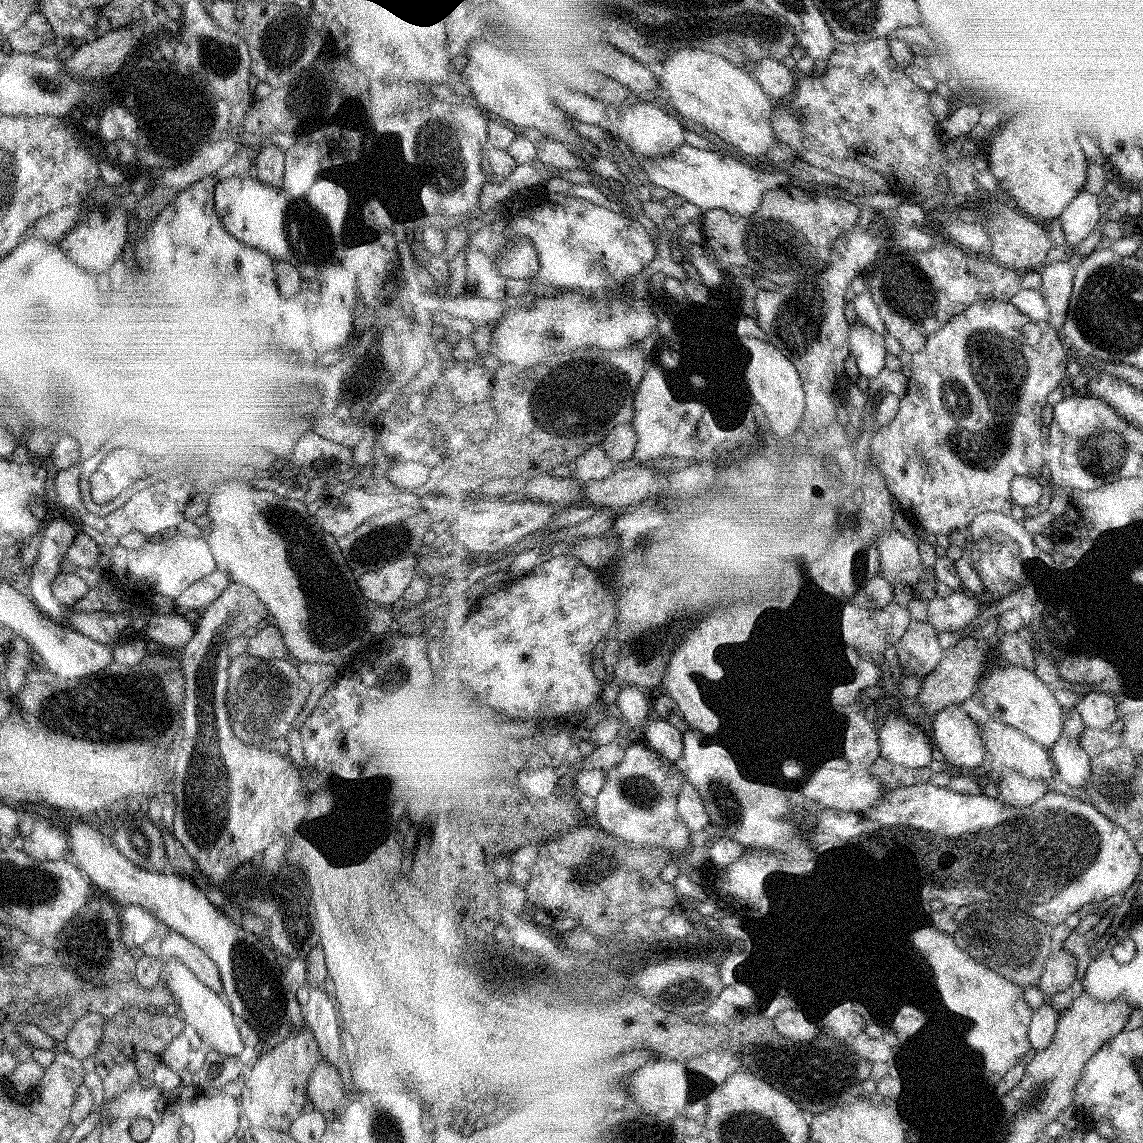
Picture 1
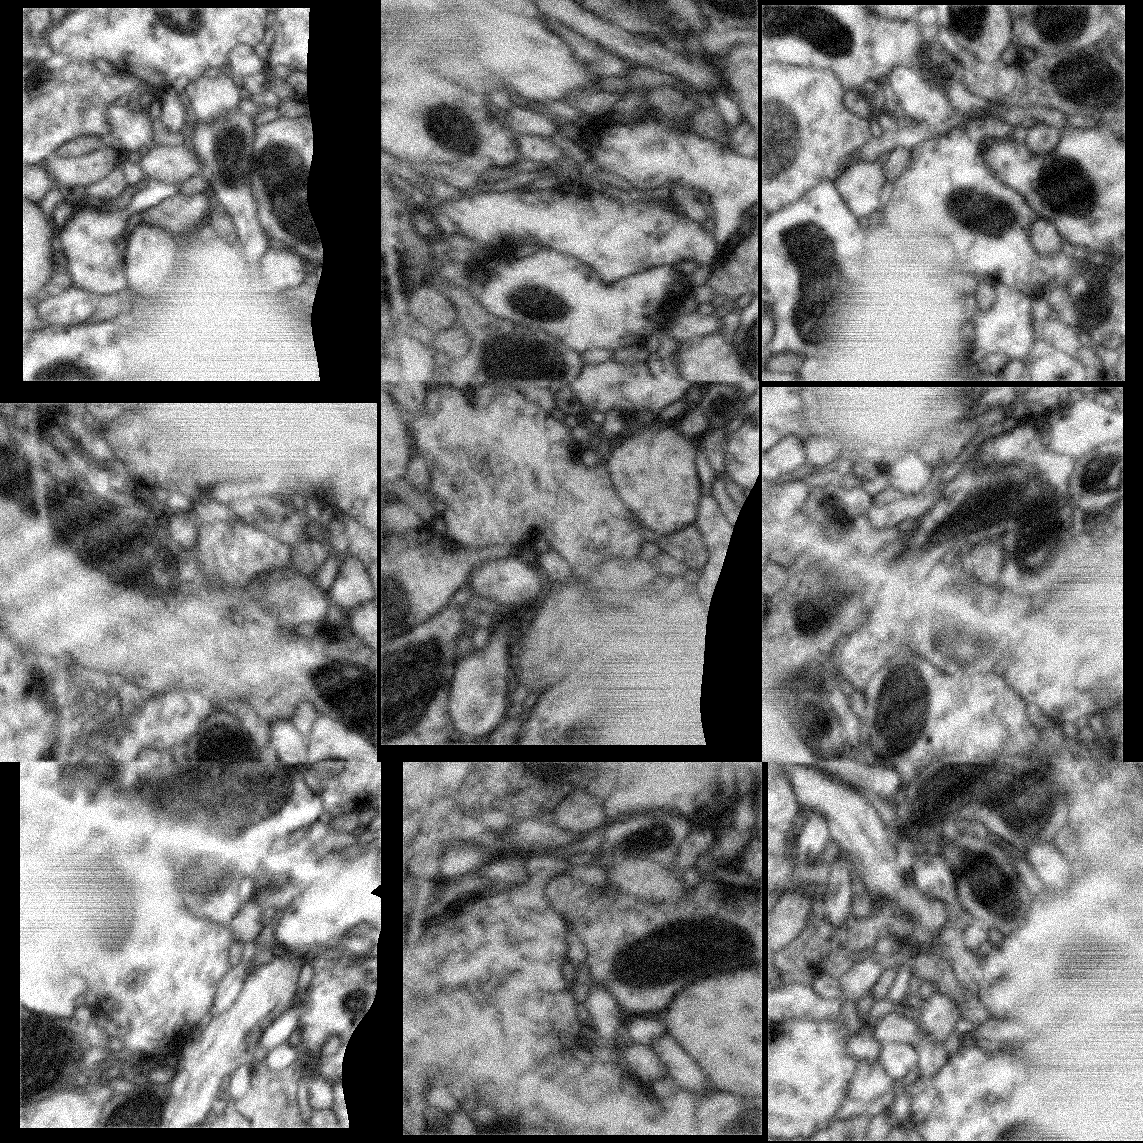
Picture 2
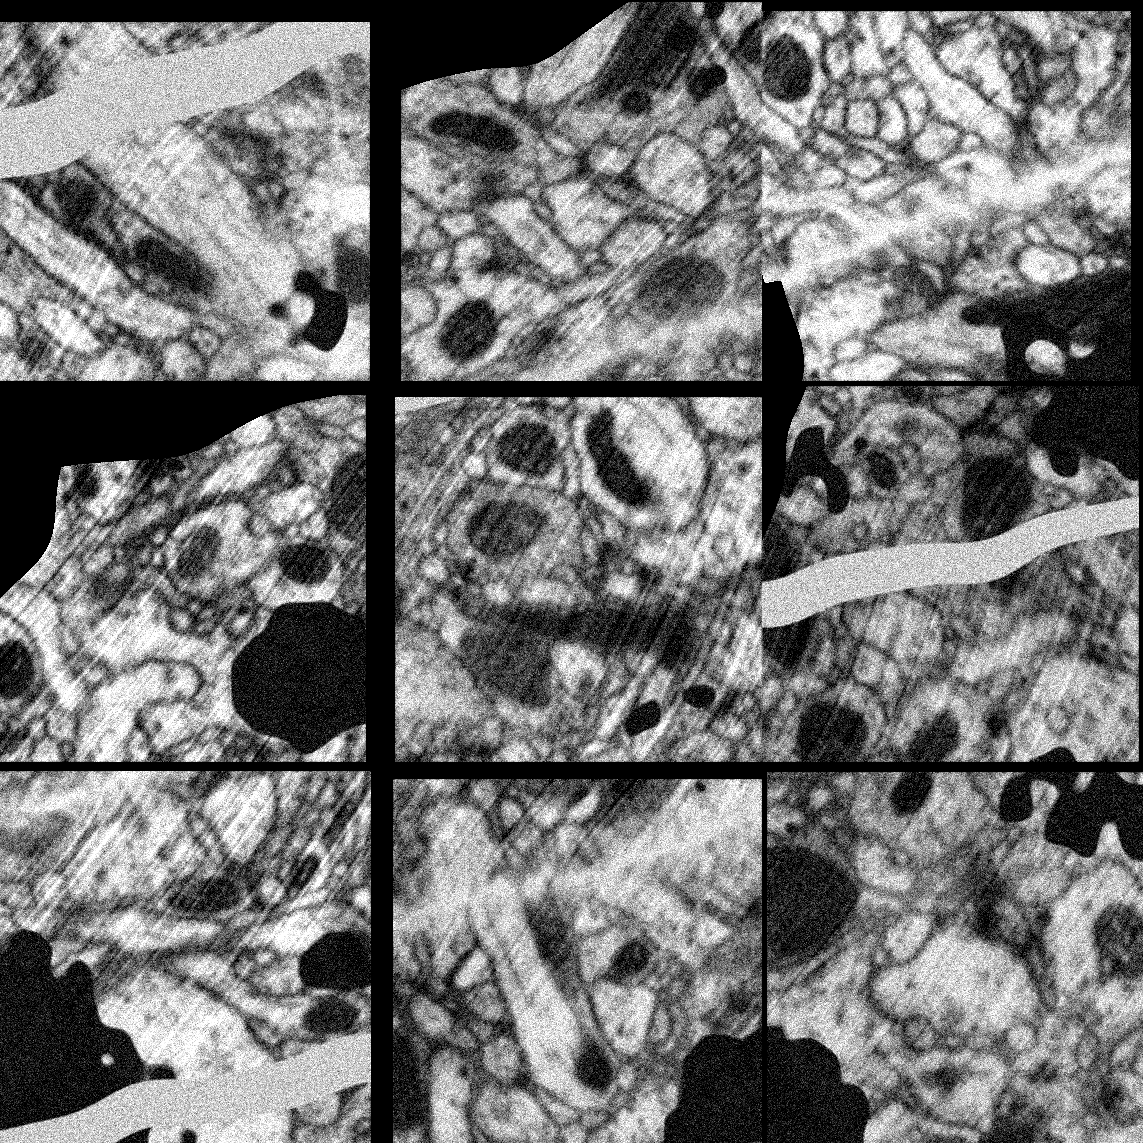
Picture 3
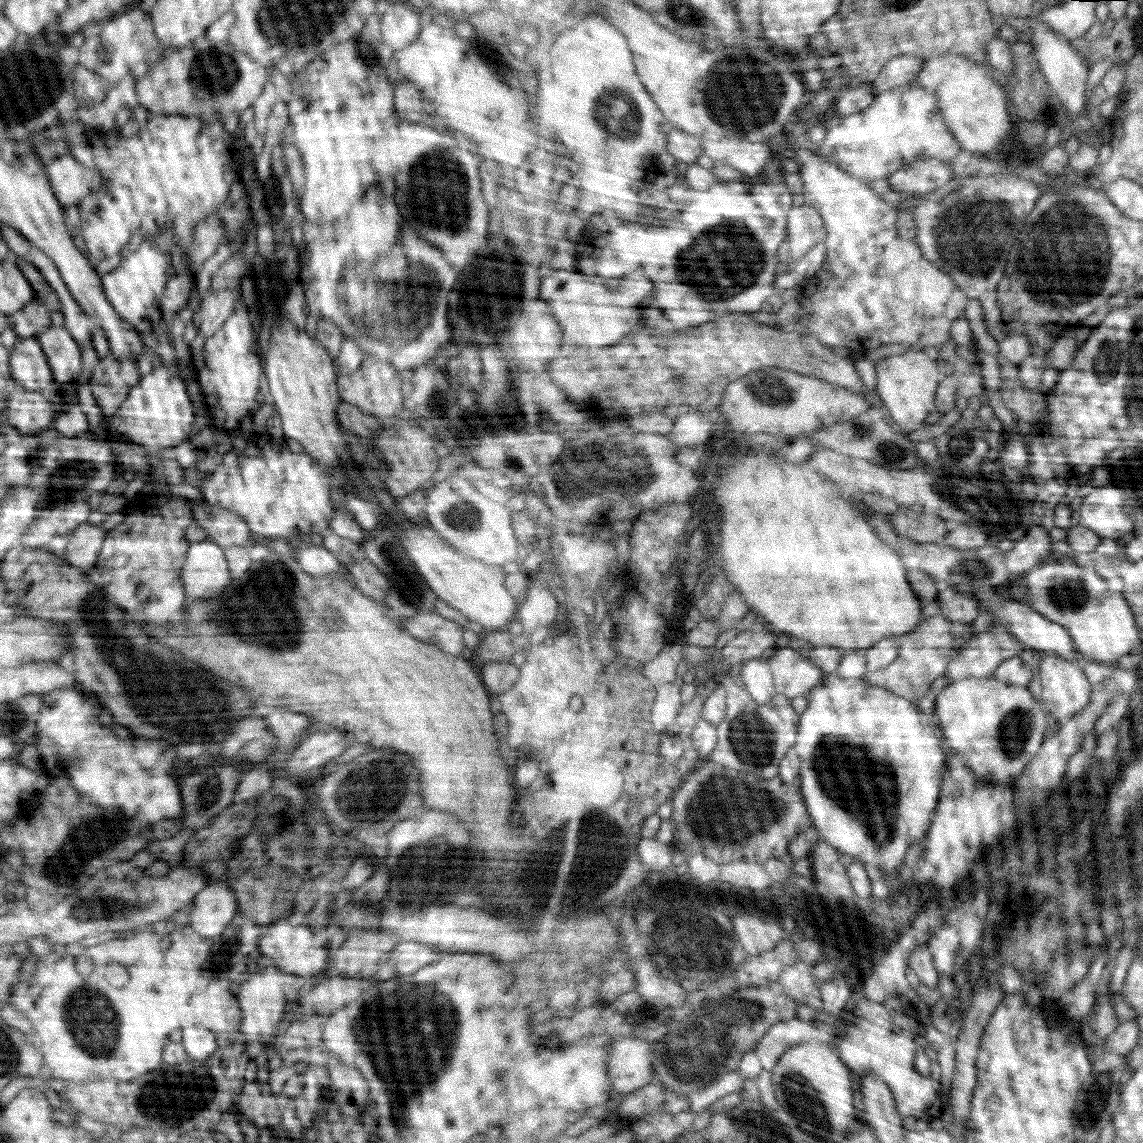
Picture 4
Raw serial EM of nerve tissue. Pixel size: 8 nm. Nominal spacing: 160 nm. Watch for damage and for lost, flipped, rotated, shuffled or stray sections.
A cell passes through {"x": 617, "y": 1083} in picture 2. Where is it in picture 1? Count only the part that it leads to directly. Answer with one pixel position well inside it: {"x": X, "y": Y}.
{"x": 603, "y": 759}

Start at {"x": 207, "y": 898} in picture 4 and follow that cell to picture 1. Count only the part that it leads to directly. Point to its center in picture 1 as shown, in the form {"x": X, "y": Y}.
{"x": 177, "y": 1054}

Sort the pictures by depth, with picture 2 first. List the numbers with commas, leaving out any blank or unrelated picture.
2, 1, 3, 4

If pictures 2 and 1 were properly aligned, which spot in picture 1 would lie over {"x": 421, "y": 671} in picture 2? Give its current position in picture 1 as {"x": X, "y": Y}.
{"x": 810, "y": 298}

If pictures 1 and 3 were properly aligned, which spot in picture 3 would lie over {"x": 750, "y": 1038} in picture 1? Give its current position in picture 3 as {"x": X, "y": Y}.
{"x": 648, "y": 753}

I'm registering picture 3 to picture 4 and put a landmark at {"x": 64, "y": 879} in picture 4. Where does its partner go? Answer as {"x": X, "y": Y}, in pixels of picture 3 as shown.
{"x": 983, "y": 591}

